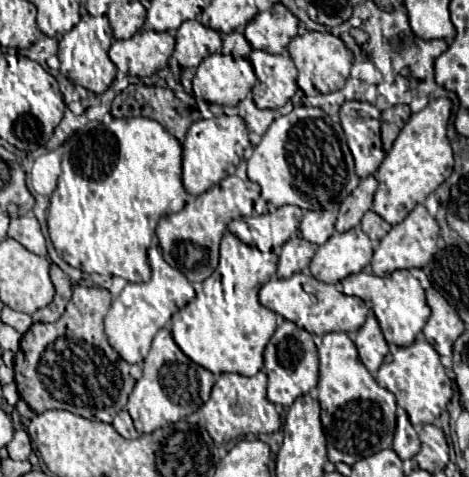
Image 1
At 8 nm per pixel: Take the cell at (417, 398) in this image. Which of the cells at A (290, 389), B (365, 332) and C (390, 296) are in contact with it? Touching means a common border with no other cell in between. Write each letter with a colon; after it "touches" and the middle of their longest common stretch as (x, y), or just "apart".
A: apart
B: touches (382, 362)
C: touches (409, 344)

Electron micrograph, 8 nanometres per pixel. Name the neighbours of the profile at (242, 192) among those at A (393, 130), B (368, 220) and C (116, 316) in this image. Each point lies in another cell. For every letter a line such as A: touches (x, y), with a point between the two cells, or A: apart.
A: apart
B: apart
C: touches (174, 267)

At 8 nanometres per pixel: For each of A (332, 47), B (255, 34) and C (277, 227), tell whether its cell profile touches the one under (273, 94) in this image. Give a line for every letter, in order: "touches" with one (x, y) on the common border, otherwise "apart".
A: touches (296, 70)
B: touches (268, 52)
C: apart

